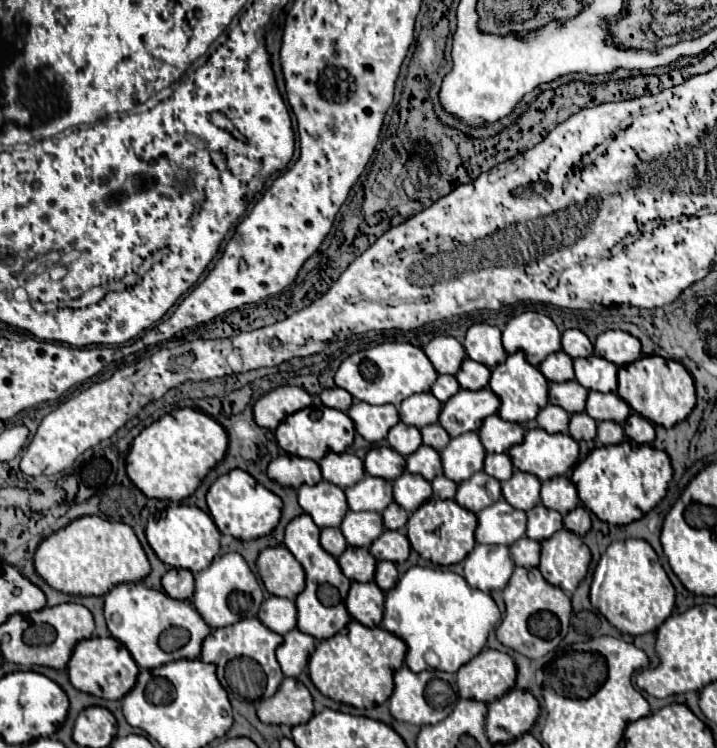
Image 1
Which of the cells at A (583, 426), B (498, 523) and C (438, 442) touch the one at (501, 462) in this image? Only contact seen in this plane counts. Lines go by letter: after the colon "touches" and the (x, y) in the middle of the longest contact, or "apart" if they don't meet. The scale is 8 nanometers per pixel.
A: apart
B: apart
C: apart

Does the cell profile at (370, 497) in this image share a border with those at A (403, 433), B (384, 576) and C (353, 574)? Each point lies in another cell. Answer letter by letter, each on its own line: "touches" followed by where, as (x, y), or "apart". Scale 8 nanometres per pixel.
A: apart
B: apart
C: apart

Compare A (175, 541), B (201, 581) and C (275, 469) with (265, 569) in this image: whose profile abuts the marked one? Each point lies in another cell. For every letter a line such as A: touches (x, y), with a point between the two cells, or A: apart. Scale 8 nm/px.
A: apart
B: touches (260, 582)
C: apart

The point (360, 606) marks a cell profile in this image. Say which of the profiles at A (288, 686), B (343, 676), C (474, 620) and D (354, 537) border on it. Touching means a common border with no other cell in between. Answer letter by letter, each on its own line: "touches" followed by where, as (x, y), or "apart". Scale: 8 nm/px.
A: apart
B: touches (365, 625)
C: touches (383, 609)
D: apart

